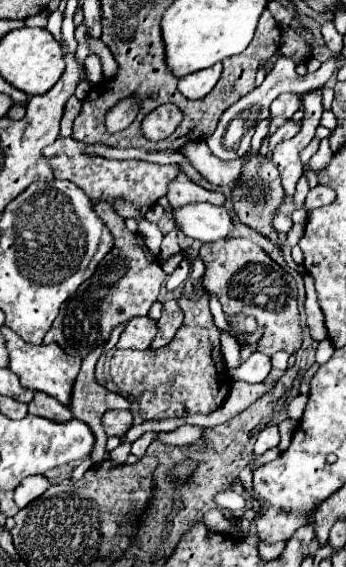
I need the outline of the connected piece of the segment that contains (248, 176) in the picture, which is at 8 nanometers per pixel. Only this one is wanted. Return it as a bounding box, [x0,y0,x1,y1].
[233,156,283,242]

